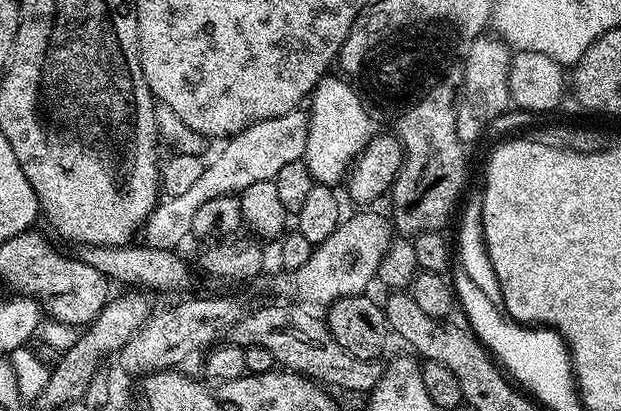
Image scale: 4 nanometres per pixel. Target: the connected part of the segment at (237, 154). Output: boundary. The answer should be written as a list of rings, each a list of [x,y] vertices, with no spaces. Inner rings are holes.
[[[295,109],[286,115],[271,117],[268,120],[256,121],[240,133],[235,133],[223,145],[224,149],[204,168],[201,178],[183,195],[165,196],[153,209],[147,219],[147,244],[151,248],[177,248],[192,233],[194,216],[198,207],[210,199],[240,194],[254,183],[275,180],[275,177],[286,164],[301,160],[308,134],[308,118],[305,112]]]

